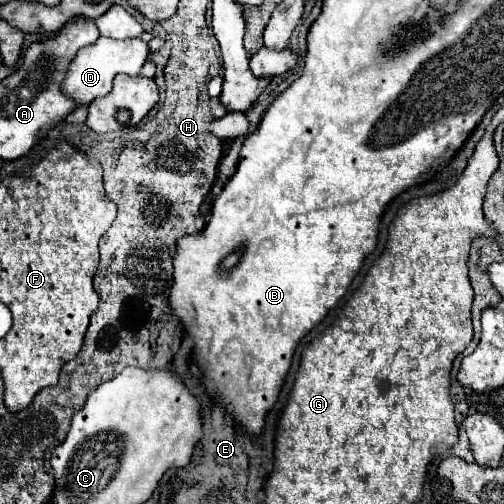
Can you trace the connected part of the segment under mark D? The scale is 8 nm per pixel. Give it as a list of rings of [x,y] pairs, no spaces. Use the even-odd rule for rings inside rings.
[[[99,36],[97,42],[81,48],[75,58],[73,64],[67,70],[65,82],[63,82],[63,94],[67,98],[73,98],[77,102],[77,106],[85,106],[91,104],[97,98],[103,98],[111,92],[113,86],[113,78],[121,72],[121,74],[129,74],[129,76],[137,76],[141,66],[147,60],[147,42],[131,38],[131,40],[113,40],[113,38],[105,38]]]

